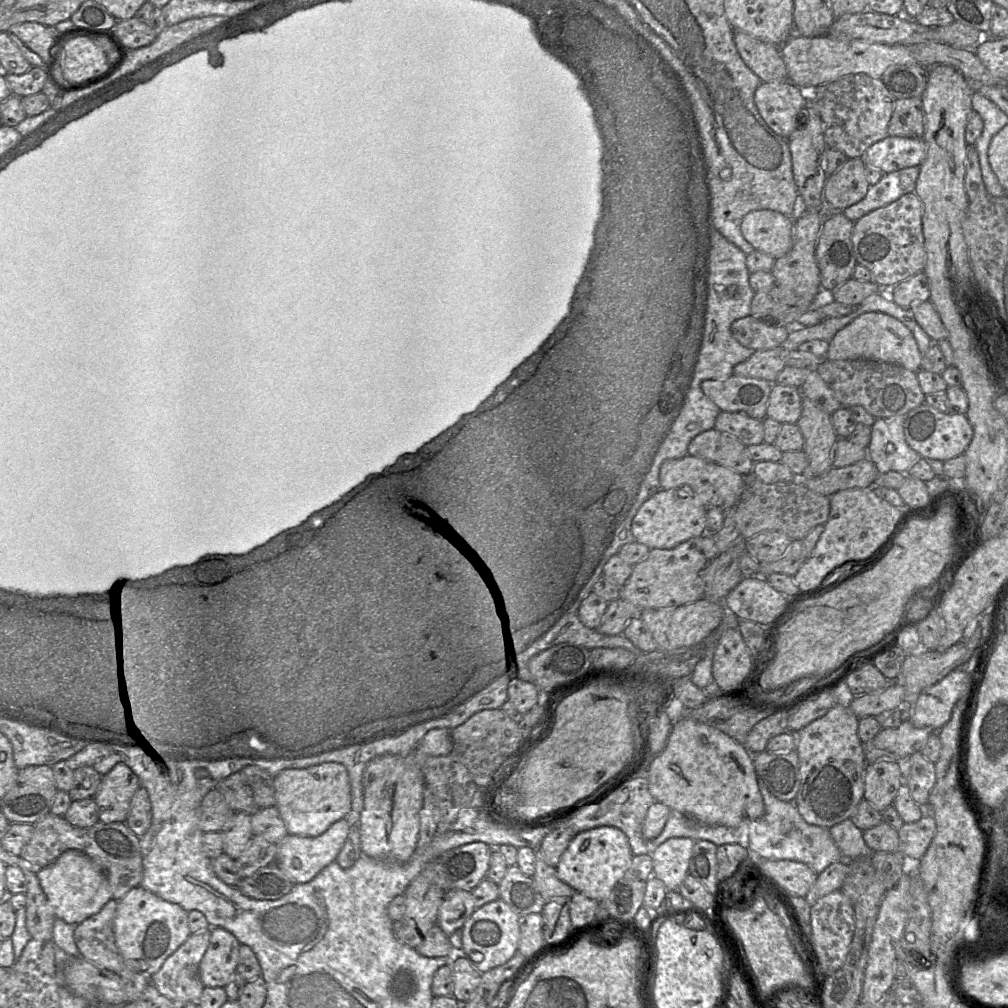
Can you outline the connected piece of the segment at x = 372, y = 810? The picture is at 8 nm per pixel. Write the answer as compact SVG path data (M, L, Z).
M432 729L410 755L383 755L367 764L363 773L364 804L358 823L362 855L388 863L405 863L412 857L418 842L420 812L426 788L422 767L431 756L452 753L450 731Z

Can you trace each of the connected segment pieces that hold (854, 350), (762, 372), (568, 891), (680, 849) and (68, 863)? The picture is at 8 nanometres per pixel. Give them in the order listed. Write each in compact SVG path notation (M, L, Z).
M867 312L856 317L834 335L825 358L882 361L918 372L921 369L922 355L912 332L901 321L885 313Z
M784 346L767 350L756 350L748 359L734 367L733 374L776 383L775 380L778 374L786 366L785 357L786 348Z
M540 847L535 851L536 862L533 880L540 894L546 901L555 898L570 899L576 891L558 878L555 867L551 867L545 862Z
M670 838L651 855L652 876L660 879L667 891L678 891L688 875L694 843L691 838Z
M66 850L53 863L37 872L36 876L55 917L68 924L80 924L98 913L112 899L112 891L103 869L77 850Z

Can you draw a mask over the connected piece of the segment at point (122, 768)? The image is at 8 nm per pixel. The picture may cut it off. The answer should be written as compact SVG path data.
M117 764L100 779L94 801L98 807L98 821L125 822L131 800L141 787L138 777L124 764Z

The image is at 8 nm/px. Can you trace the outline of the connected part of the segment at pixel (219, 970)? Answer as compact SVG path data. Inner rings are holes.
M210 928L210 939L199 972L204 987L224 987L237 971L240 942L227 930Z

